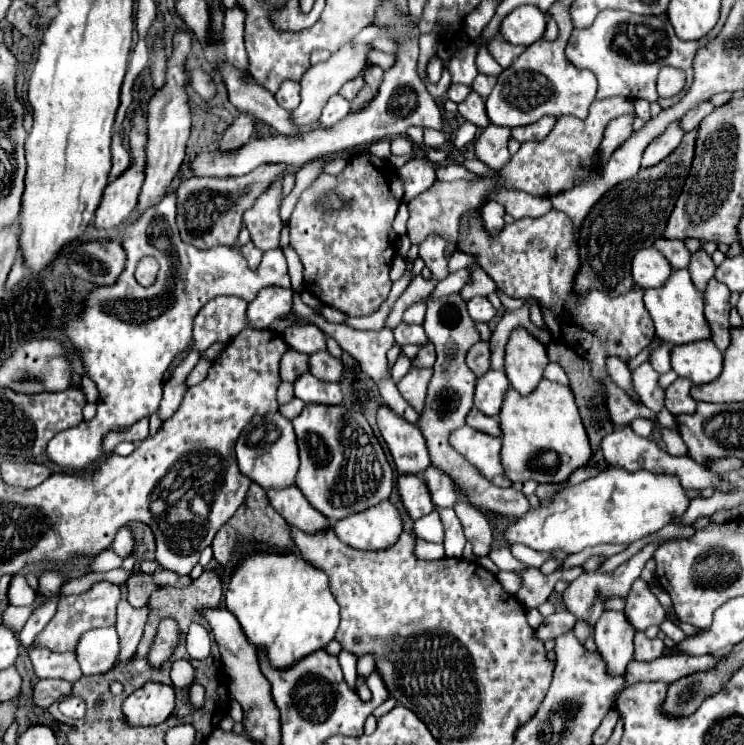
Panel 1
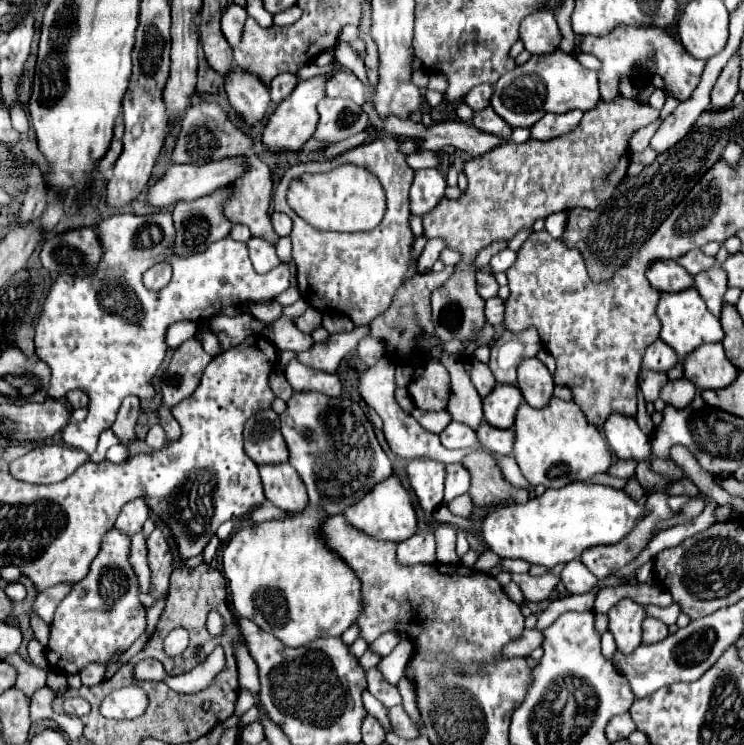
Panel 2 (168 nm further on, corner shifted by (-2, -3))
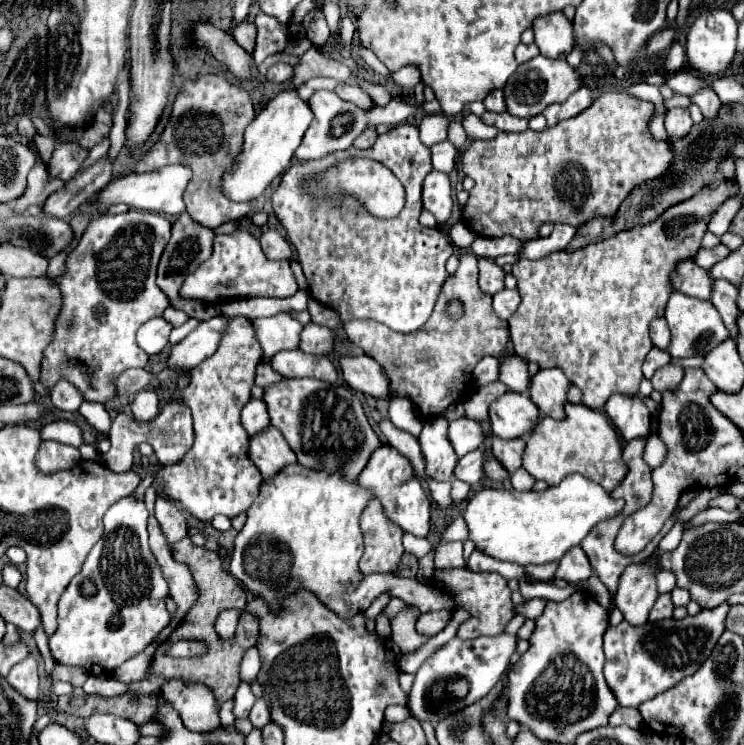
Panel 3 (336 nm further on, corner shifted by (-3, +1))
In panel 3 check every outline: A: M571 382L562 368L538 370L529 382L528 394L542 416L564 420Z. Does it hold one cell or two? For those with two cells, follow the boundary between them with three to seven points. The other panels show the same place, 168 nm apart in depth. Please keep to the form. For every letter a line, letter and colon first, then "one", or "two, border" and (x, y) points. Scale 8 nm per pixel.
A: one

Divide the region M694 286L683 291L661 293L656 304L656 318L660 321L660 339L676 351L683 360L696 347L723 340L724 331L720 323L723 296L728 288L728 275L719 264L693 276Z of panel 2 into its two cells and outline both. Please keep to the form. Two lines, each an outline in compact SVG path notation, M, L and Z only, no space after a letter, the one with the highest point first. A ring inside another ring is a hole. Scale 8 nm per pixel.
M719 264L713 265L707 271L701 271L693 276L694 287L704 299L709 311L720 316L723 296L728 288L728 275Z
M694 286L683 291L661 293L655 313L660 321L660 339L667 346L672 347L681 360L700 345L718 343L723 340L724 331L720 316L713 315L709 311L704 299Z

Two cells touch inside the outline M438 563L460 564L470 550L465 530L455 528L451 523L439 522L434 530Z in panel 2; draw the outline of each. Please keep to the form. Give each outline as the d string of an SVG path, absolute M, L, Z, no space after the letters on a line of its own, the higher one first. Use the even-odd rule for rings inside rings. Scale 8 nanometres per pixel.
M439 522L434 530L438 563L460 564L456 553L456 528L451 523Z
M456 528L456 553L457 556L463 558L470 550L469 541L467 540L467 534L465 530Z

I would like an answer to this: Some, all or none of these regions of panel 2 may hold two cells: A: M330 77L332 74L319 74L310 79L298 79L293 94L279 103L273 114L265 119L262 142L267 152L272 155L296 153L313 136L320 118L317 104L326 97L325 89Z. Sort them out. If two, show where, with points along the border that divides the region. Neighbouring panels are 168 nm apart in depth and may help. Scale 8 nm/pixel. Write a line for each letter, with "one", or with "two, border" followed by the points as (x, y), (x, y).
A: one

